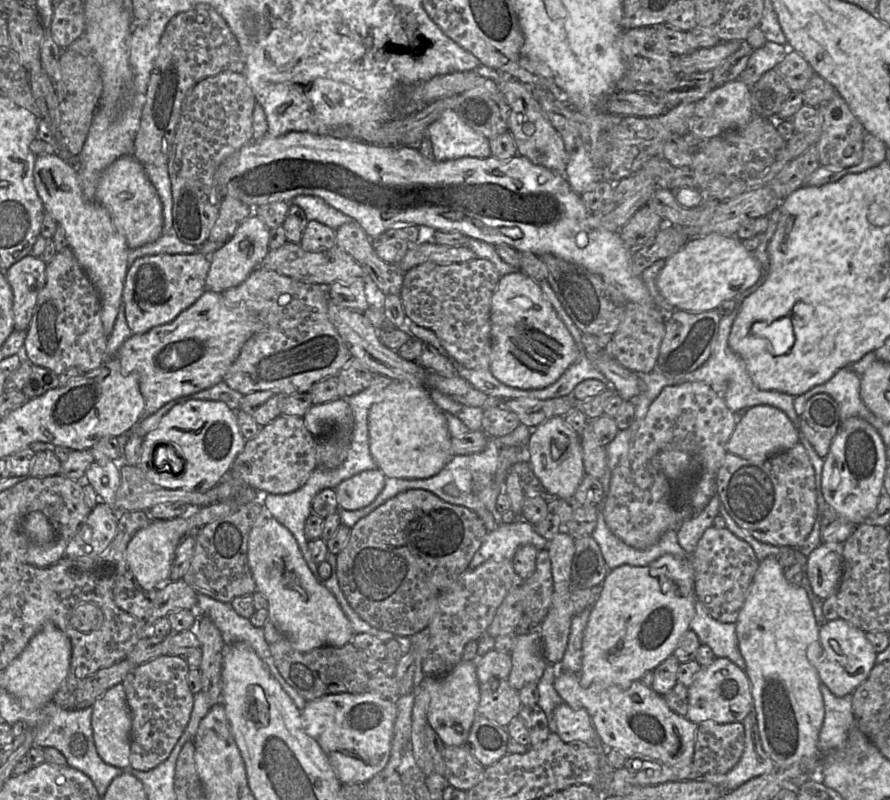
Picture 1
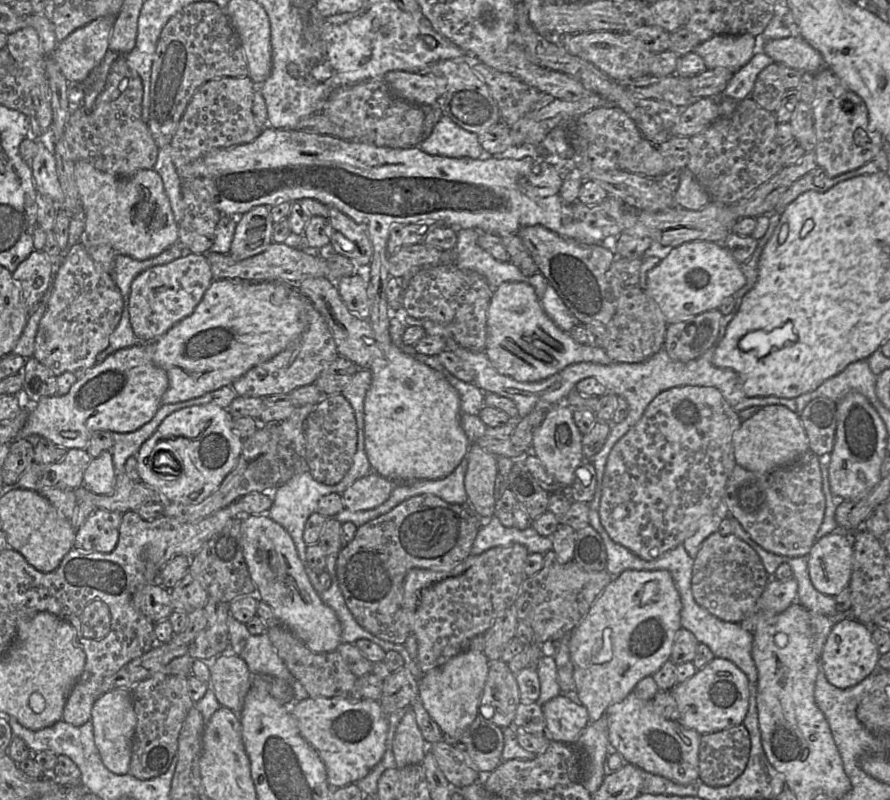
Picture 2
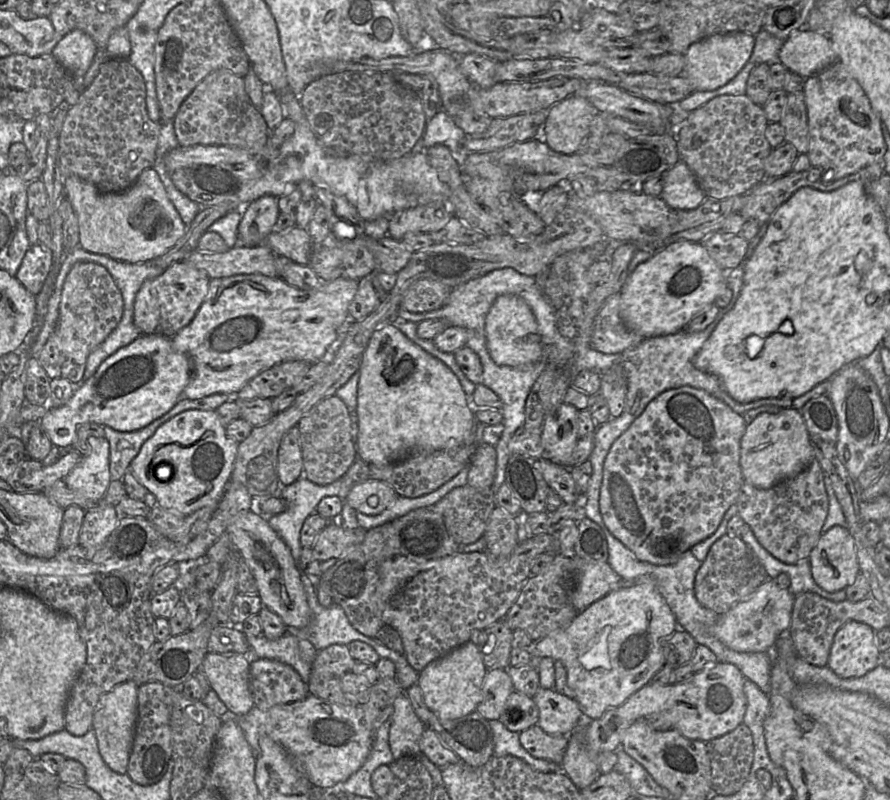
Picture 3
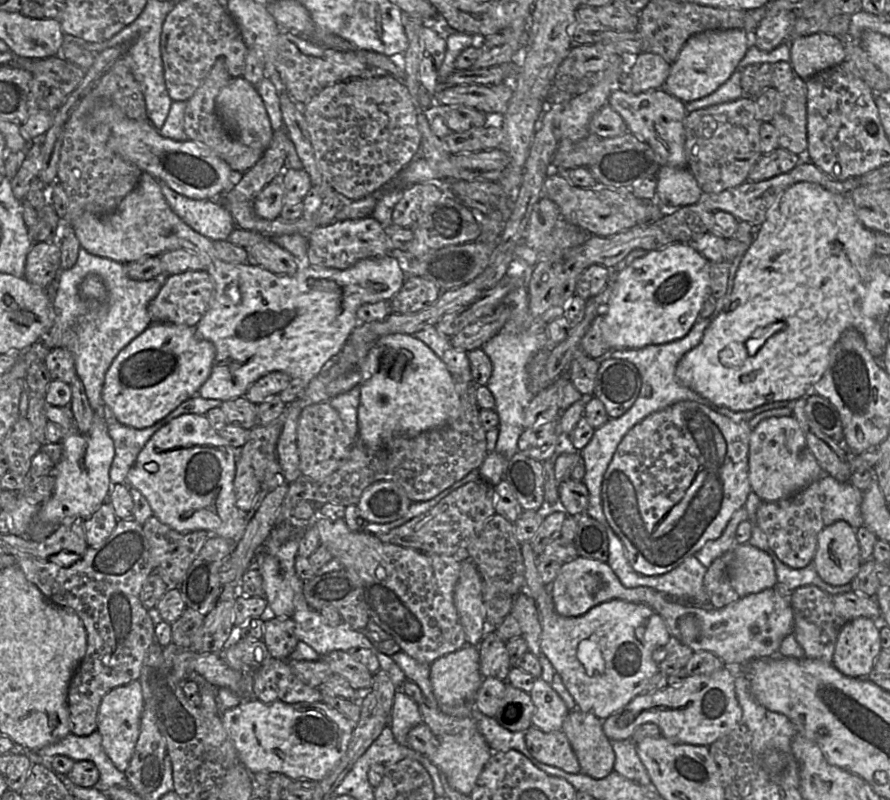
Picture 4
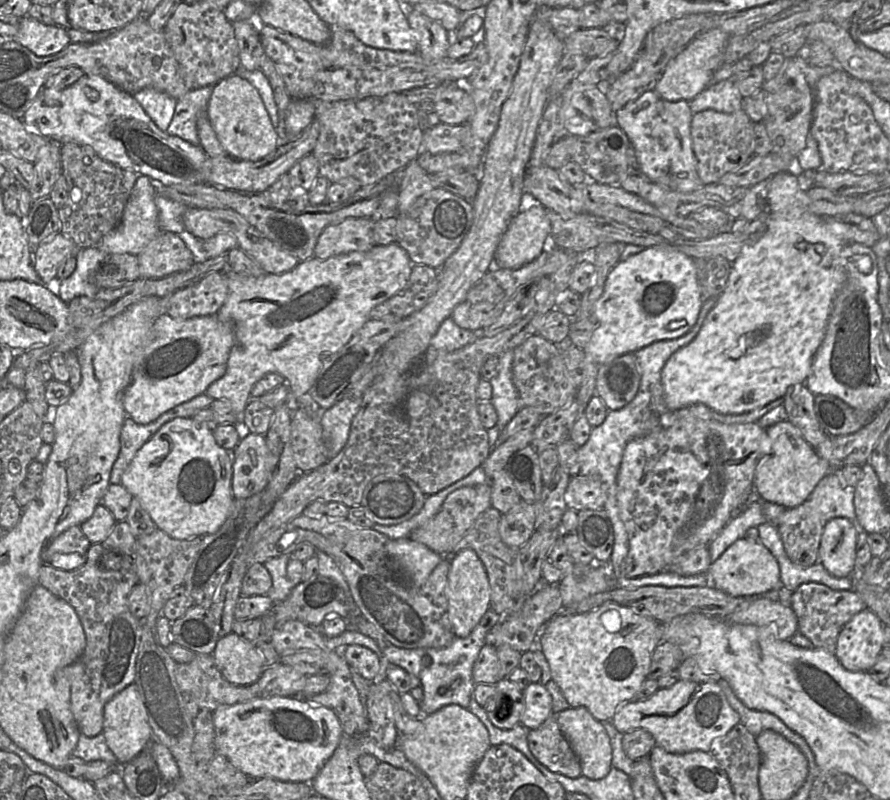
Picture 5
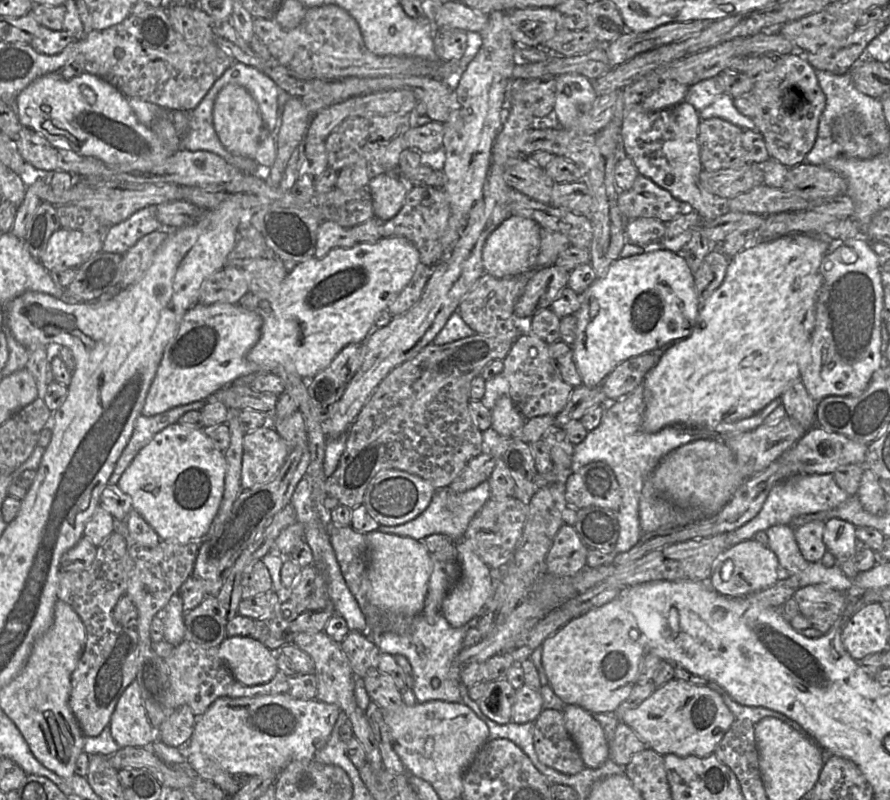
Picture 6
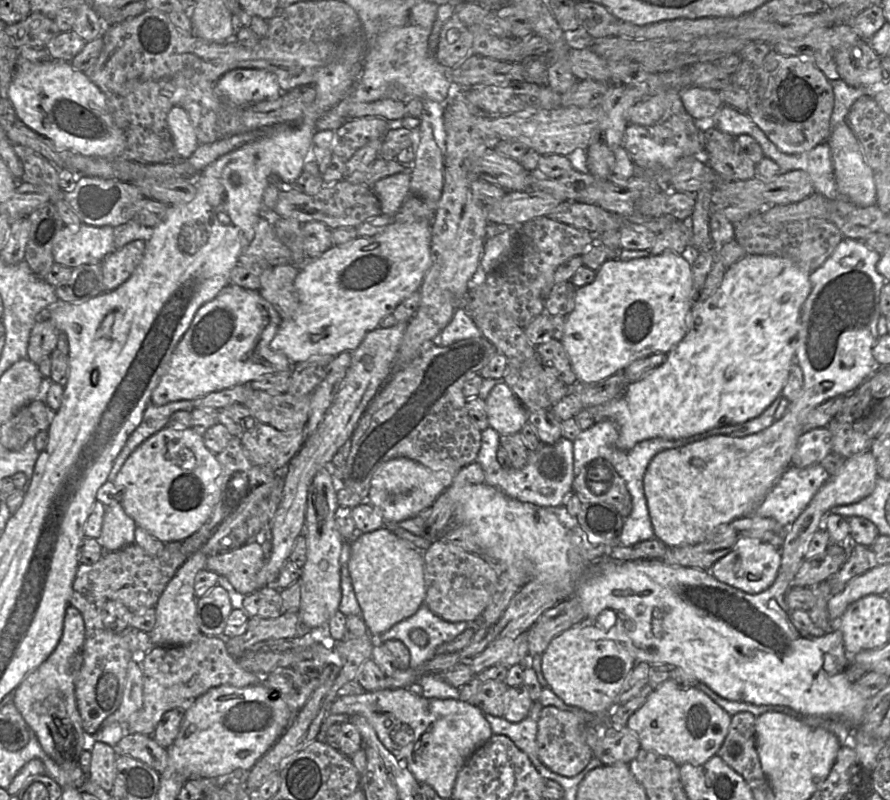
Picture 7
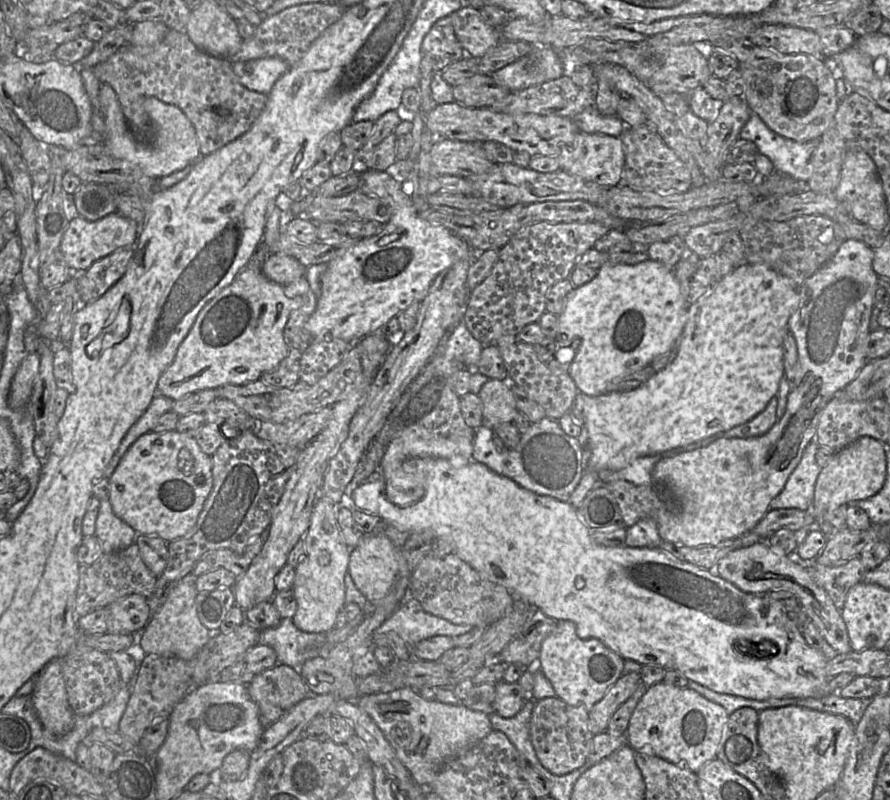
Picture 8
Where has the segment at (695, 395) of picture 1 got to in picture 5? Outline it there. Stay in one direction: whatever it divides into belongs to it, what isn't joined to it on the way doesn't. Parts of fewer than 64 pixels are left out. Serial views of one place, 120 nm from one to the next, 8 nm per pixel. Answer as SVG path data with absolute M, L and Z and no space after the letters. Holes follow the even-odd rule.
M680 419L670 427L653 432L645 437L633 439L627 443L620 468L617 474L617 506L619 516L628 534L629 551L620 566L620 575L626 578L653 575L663 572L675 558L696 547L707 546L710 541L724 528L738 509L747 501L758 500L752 496L754 490L753 480L759 459L768 453L769 439L765 429L756 422L745 424L725 424L714 420Z

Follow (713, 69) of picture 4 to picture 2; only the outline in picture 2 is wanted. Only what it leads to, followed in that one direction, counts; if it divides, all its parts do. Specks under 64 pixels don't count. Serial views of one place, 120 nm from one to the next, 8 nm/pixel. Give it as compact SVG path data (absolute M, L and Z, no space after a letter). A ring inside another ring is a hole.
M750 34L717 35L701 42L693 52L701 56L707 70L726 68L736 71L755 54L755 42Z

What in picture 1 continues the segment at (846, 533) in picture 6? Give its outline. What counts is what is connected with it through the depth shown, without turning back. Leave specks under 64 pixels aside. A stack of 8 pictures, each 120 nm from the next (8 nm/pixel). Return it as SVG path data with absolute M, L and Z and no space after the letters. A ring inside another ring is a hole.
M822 543L807 557L806 576L813 593L825 600L833 595L842 576L843 544Z

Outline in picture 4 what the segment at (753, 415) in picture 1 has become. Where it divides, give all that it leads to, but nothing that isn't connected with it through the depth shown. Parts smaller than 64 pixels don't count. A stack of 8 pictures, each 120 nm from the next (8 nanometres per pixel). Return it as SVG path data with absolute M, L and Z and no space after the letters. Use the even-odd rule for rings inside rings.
M792 415L763 419L752 429L748 465L751 491L765 502L787 499L824 475L807 446L798 421Z

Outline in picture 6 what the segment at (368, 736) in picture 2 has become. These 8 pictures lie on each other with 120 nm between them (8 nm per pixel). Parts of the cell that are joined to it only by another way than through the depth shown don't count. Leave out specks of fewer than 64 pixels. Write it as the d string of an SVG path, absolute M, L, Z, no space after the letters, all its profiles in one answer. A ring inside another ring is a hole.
M286 693L241 698L220 697L198 717L186 746L190 746L192 752L201 752L231 775L278 777L293 762L314 760L315 753L326 744L340 712L335 704L318 699L300 700Z

